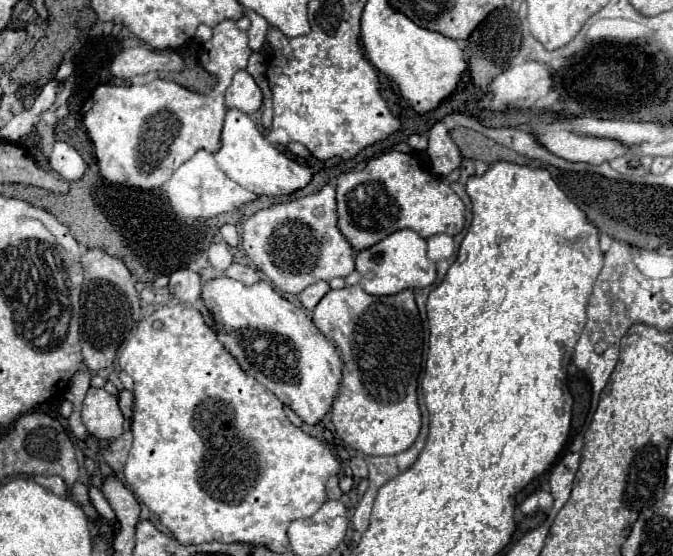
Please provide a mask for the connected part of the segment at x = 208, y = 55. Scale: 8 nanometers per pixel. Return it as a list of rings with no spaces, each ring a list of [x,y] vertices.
[[[224,20],[220,22],[218,26],[212,28],[214,30],[214,36],[202,44],[202,52],[200,52],[200,64],[206,68],[206,72],[212,72],[220,86],[224,88],[222,92],[226,92],[226,88],[230,86],[232,82],[232,76],[236,70],[242,70],[246,68],[248,64],[248,56],[250,56],[250,50],[248,46],[248,36],[246,32],[241,31],[237,28],[236,22],[232,20]]]

